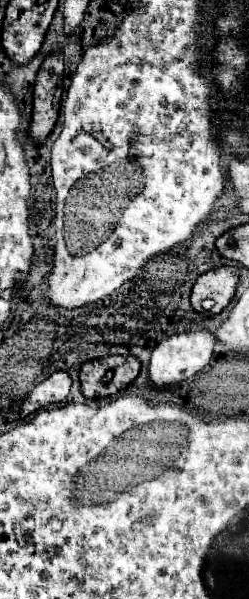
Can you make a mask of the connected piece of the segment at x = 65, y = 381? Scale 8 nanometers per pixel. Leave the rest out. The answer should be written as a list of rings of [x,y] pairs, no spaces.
[[[58,371],[54,375],[50,375],[46,381],[42,381],[22,403],[20,407],[20,417],[28,417],[32,415],[34,411],[38,411],[40,407],[48,407],[48,405],[54,405],[54,403],[62,403],[68,393],[70,393],[70,385],[72,385],[72,379],[68,373],[64,371]]]

